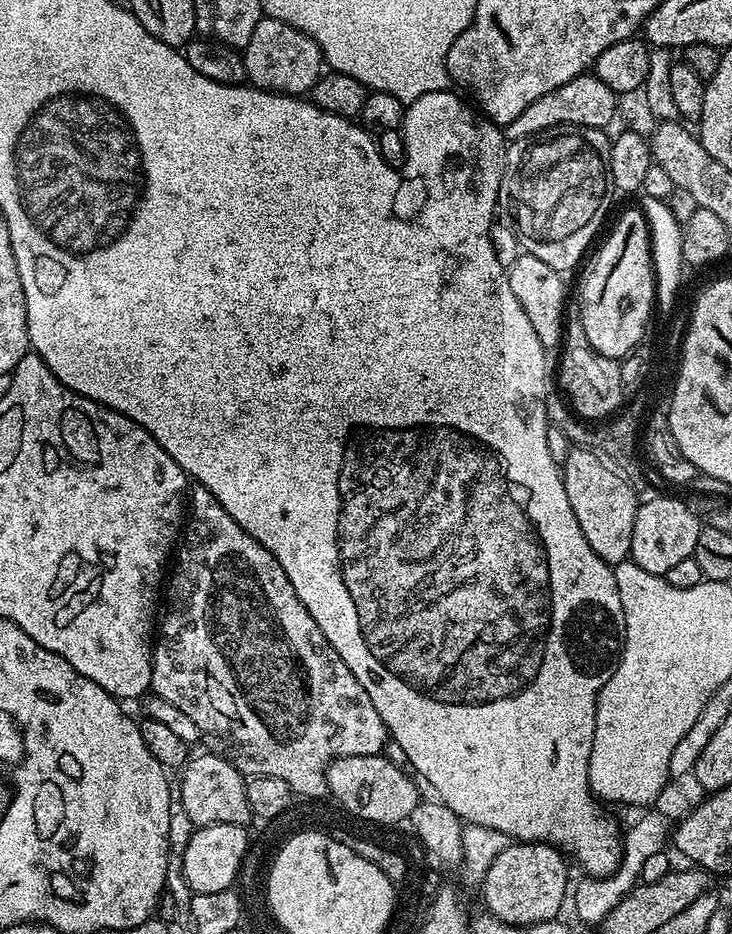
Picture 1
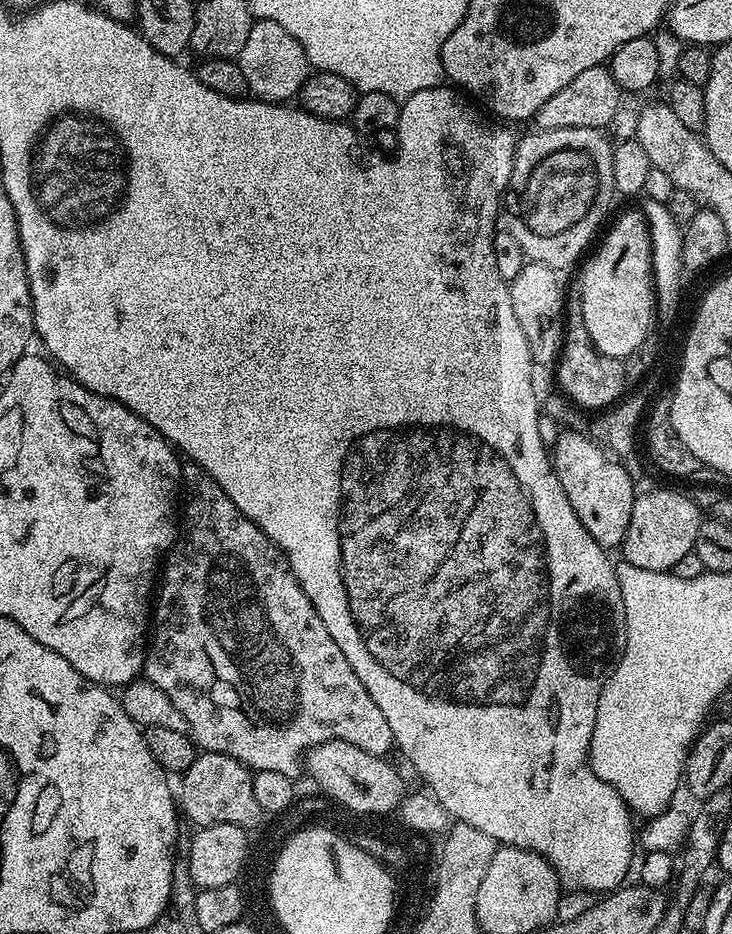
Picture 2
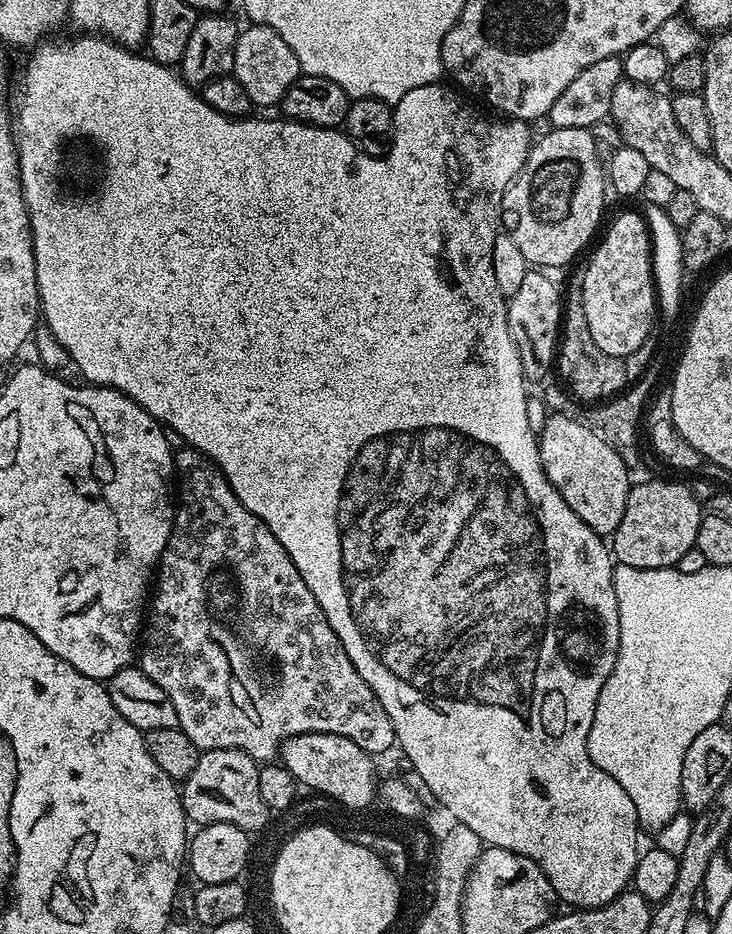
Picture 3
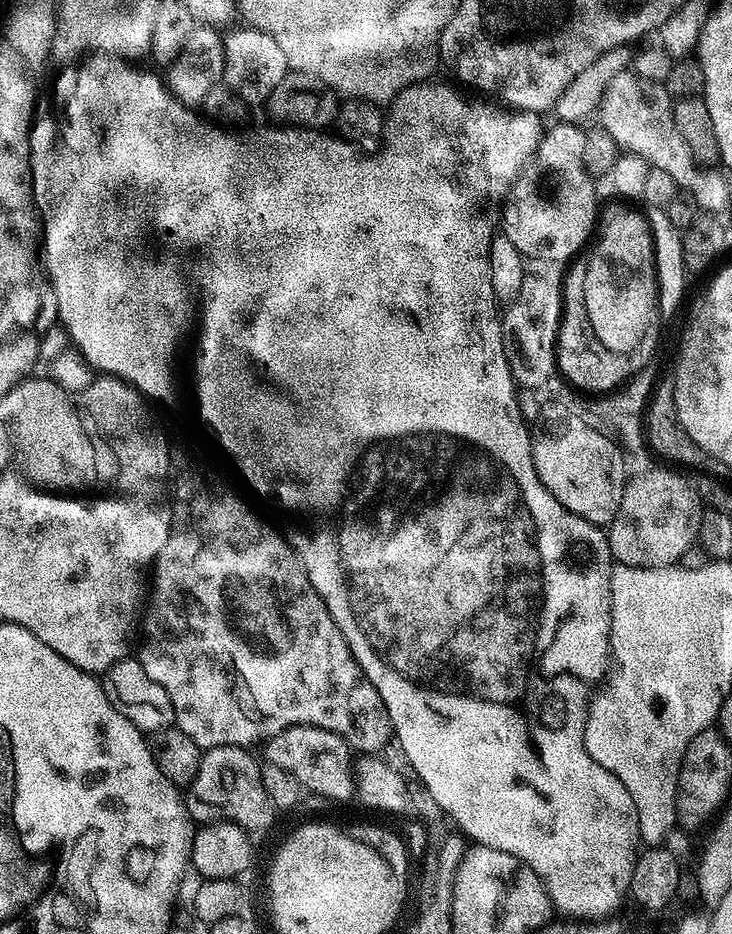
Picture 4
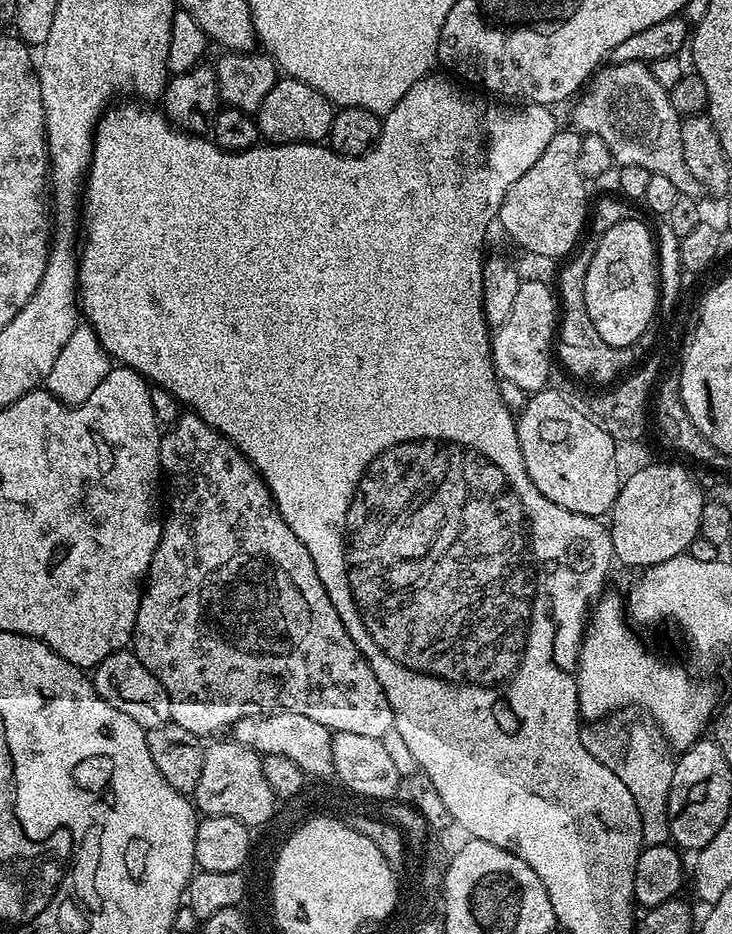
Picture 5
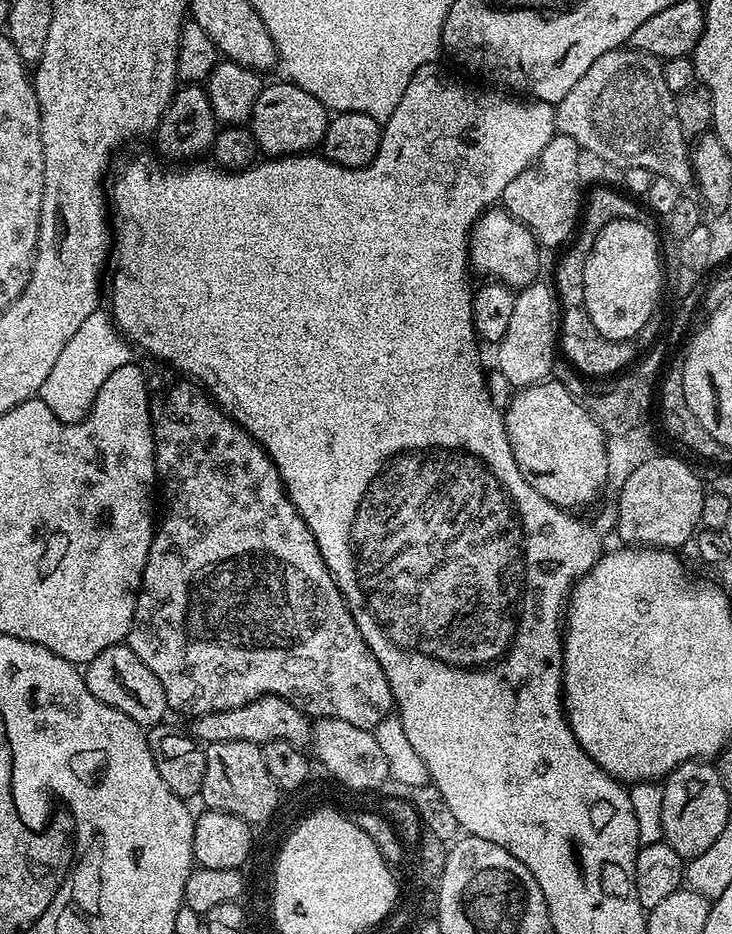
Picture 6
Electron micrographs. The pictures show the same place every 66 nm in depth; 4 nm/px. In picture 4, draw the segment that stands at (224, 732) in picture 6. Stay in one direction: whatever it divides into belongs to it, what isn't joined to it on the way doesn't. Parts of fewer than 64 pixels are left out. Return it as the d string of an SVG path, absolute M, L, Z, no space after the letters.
M294 724L291 728L282 730L277 736L269 736L263 741L262 749L280 767L290 770L300 785L310 784L317 791L326 792L328 795L348 795L348 761L345 756L344 744L337 739L337 734L330 730L315 728L309 724Z

